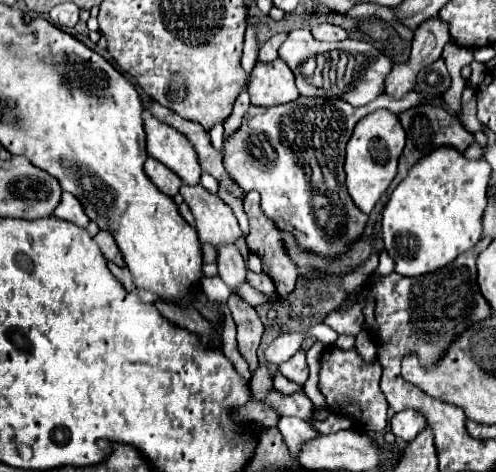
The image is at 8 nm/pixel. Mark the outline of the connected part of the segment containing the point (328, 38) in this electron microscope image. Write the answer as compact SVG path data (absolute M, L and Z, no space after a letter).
M333 24L315 26L315 28L311 28L311 34L315 40L321 40L321 42L341 42L347 38L347 32L339 26L333 26Z

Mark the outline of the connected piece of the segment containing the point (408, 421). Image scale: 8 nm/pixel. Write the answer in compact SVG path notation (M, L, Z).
M401 410L397 412L393 418L391 418L391 432L397 436L397 438L403 438L405 442L413 440L423 428L425 428L427 420L425 416L419 412L419 410Z

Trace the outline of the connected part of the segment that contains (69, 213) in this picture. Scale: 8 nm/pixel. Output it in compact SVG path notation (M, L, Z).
M63 192L63 194L61 194L61 202L59 202L59 206L55 208L53 216L55 216L55 218L61 218L61 220L67 220L67 222L73 222L73 224L77 224L77 226L81 226L81 228L87 228L87 224L89 224L89 218L87 218L87 214L83 212L83 206L81 206L79 200L77 200L73 194L69 194L69 192Z

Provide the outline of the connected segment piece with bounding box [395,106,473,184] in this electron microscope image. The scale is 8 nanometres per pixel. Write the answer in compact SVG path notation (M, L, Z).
M415 106L415 108L409 108L403 114L399 114L399 120L403 124L403 130L407 132L407 144L405 144L405 150L403 150L401 160L399 160L399 174L395 178L395 184L407 176L407 170L417 160L421 160L423 156L427 156L435 148L451 146L451 148L455 148L459 152L465 152L465 148L469 144L473 144L473 134L469 134L461 126L461 122L457 120L457 116L451 116L447 110L443 110L439 106Z

